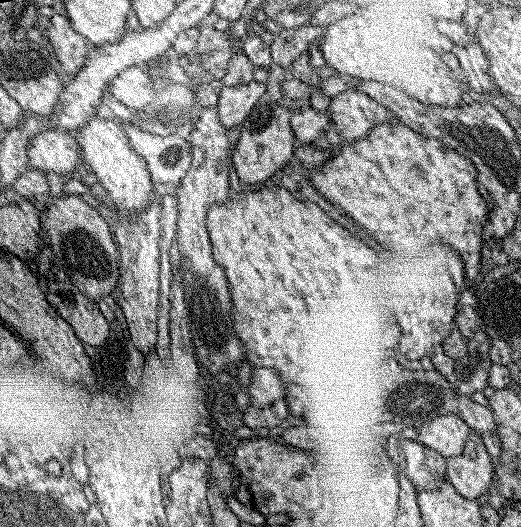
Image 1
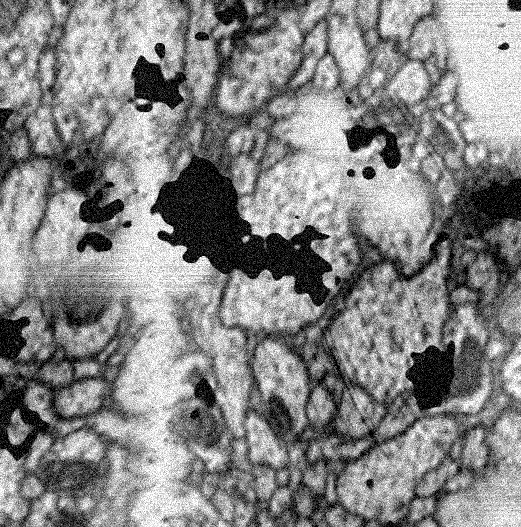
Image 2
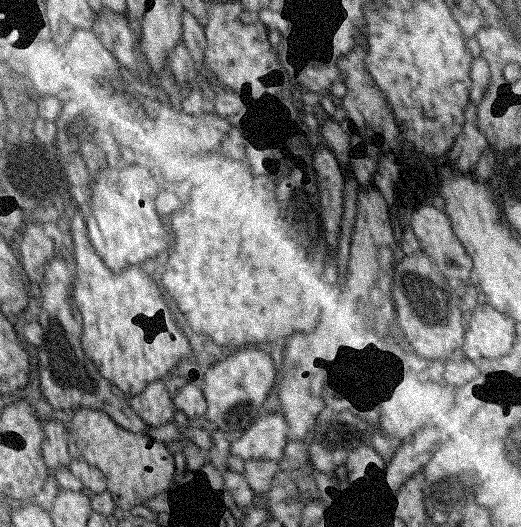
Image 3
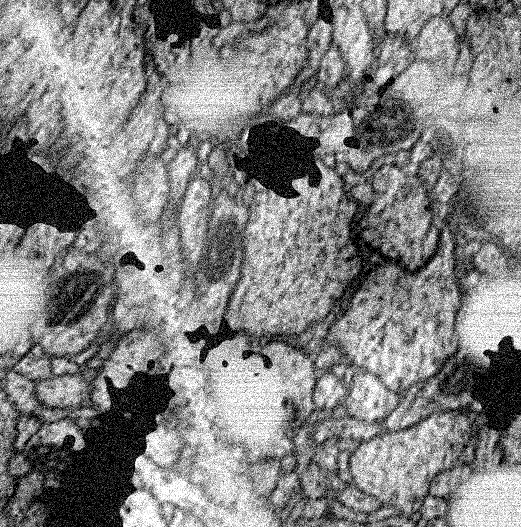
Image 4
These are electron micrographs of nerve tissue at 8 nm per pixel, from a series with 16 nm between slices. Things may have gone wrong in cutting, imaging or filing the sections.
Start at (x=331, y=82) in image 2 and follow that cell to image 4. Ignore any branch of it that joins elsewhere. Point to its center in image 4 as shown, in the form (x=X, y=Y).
(x=331, y=67)

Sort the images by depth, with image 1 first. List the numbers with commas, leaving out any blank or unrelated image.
1, 3, 4, 2

